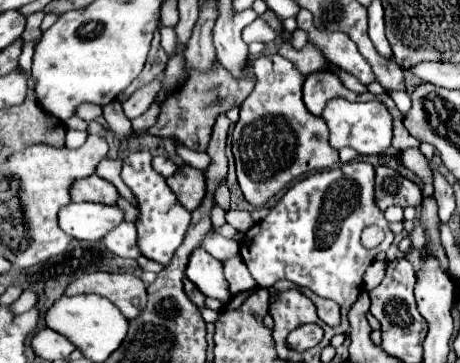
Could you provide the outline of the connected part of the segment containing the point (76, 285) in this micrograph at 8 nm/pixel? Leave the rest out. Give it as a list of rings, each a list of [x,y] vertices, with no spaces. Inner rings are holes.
[[[89,273],[73,281],[65,293],[97,293],[101,297],[107,297],[113,305],[121,309],[127,319],[139,317],[147,305],[147,287],[139,277],[131,273]]]

